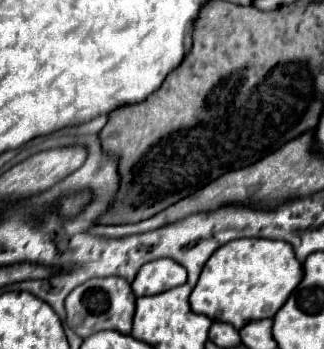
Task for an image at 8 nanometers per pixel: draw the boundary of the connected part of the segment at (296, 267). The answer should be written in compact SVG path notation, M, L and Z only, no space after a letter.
M243 238L221 246L205 264L197 286L191 292L191 310L209 316L213 322L227 322L241 330L247 322L273 318L285 304L293 288L303 278L303 266L297 262L291 246L279 240Z

